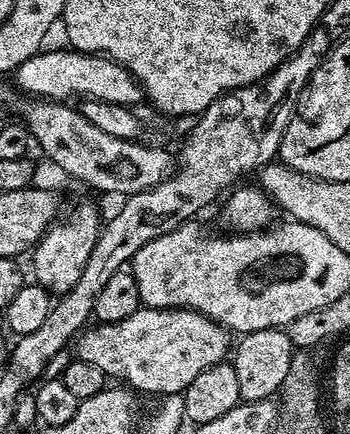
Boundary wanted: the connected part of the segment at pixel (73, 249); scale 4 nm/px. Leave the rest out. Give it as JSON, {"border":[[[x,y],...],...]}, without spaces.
{"border":[[[82,201],[70,210],[63,212],[47,229],[45,235],[32,250],[34,256],[34,277],[37,284],[43,285],[51,295],[61,295],[72,291],[72,287],[80,280],[80,274],[88,263],[88,255],[92,255],[92,247],[96,247],[98,230],[102,228],[103,218],[98,218],[98,209],[90,201]]]}

